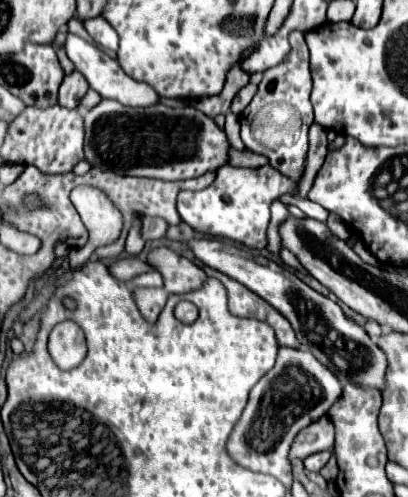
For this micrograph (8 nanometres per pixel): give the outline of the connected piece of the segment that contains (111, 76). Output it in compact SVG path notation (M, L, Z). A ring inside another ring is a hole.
M68 34L66 36L66 54L68 58L74 62L74 68L88 80L90 88L94 88L102 98L112 98L118 100L124 106L150 106L158 102L158 94L152 90L152 86L148 86L146 82L138 82L134 78L130 78L116 60L112 60L108 54L104 54L98 46L86 42L84 38L76 36L76 34Z

